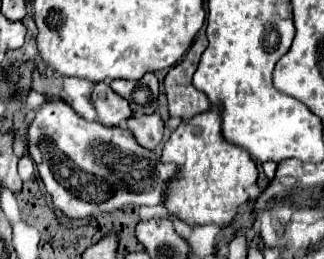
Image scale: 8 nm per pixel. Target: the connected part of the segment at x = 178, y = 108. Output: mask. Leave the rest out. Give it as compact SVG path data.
M196 41L196 43L200 43L200 45L190 47L186 57L178 65L174 65L164 79L168 107L170 107L172 117L190 119L190 117L210 109L208 97L202 91L196 91L192 87L192 75L198 67L200 55L206 51L206 45L208 45L206 41Z

